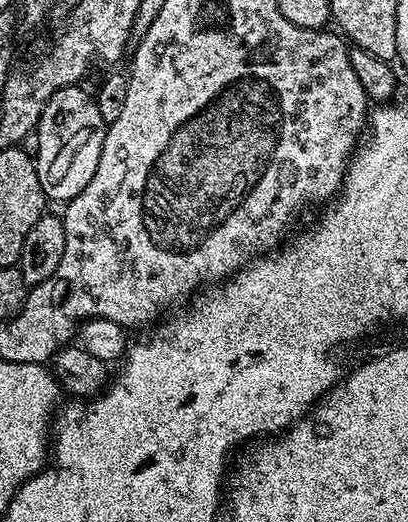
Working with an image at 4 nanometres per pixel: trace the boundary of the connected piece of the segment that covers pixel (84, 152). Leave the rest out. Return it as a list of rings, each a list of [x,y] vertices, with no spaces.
[[[82,85],[61,88],[47,102],[39,121],[37,139],[39,147],[33,150],[37,180],[41,180],[44,195],[70,195],[73,190],[71,178],[86,180],[97,172],[97,160],[101,158],[105,124],[94,97],[83,91]]]

